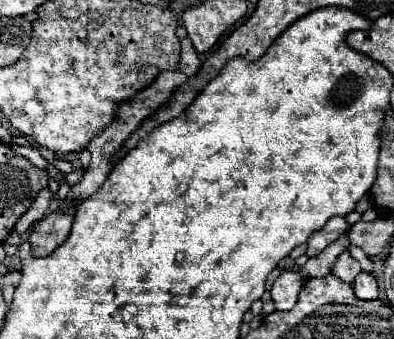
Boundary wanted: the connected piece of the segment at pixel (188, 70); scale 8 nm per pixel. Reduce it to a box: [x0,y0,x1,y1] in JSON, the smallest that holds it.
[179,38,201,76]

